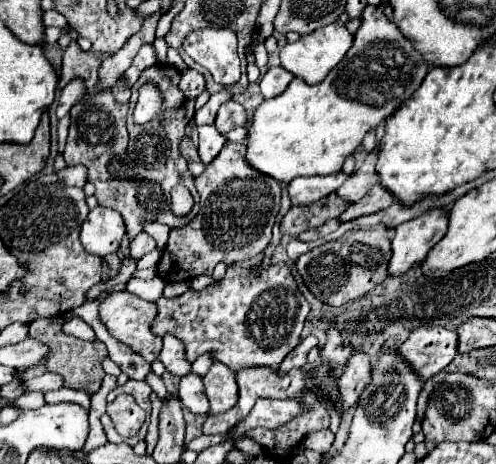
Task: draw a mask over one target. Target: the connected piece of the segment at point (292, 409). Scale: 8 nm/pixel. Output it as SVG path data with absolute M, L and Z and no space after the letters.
M261 399L251 409L249 417L241 421L237 431L231 431L233 437L243 437L247 429L253 427L265 427L265 429L277 429L291 421L297 413L303 413L303 405L293 399Z

